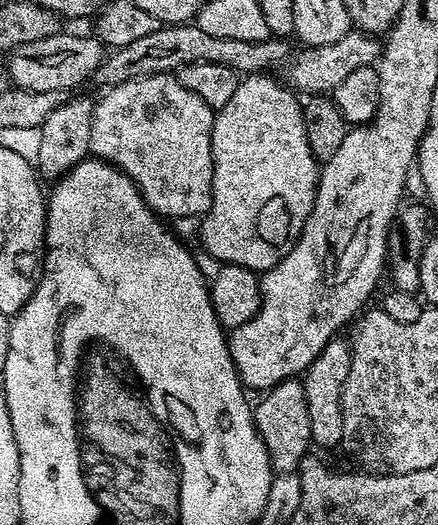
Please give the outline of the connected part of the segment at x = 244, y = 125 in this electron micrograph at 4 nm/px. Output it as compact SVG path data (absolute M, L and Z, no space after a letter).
M248 74L241 79L238 90L234 90L234 98L226 102L215 113L216 121L212 127L212 201L207 212L204 213L201 222L201 230L198 235L199 242L204 243L204 248L220 264L233 264L248 268L251 272L263 274L269 272L292 248L294 237L302 234L306 226L306 218L314 206L316 197L316 181L318 179L318 161L306 142L306 130L304 129L304 110L297 93L285 86L279 79L271 80L268 74Z

